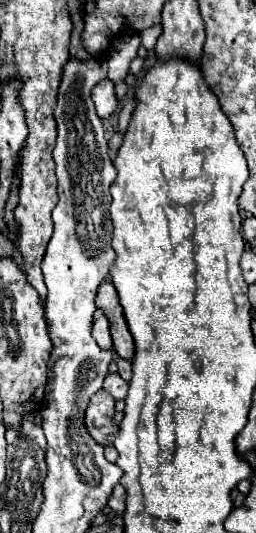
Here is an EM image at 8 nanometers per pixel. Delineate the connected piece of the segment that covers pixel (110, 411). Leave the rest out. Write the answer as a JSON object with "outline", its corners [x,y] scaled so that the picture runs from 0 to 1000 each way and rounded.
{"outline":[[[383,730],[352,745],[336,775],[328,775],[328,794],[336,794],[344,812],[398,839],[430,835],[422,816],[461,809],[461,797],[438,786],[445,782],[445,756],[453,752],[438,749],[438,741],[422,741],[406,730]]]}

